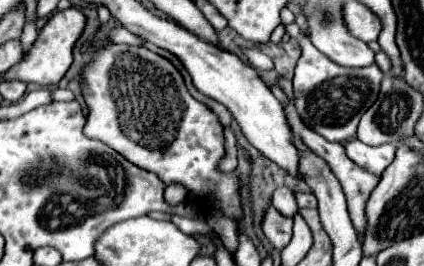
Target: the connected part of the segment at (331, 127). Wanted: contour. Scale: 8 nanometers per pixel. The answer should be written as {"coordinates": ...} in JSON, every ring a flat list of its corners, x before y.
{"coordinates":[[296,23,286,25,286,31,302,47,302,57,298,59,292,83,294,83,294,105,304,125,320,133,322,137,328,137,328,141,340,143,340,141,354,139,360,117,368,111,368,107,378,97,380,81,384,73,380,71,376,63,368,67,360,67,360,69,336,65,310,43,306,33]]}

